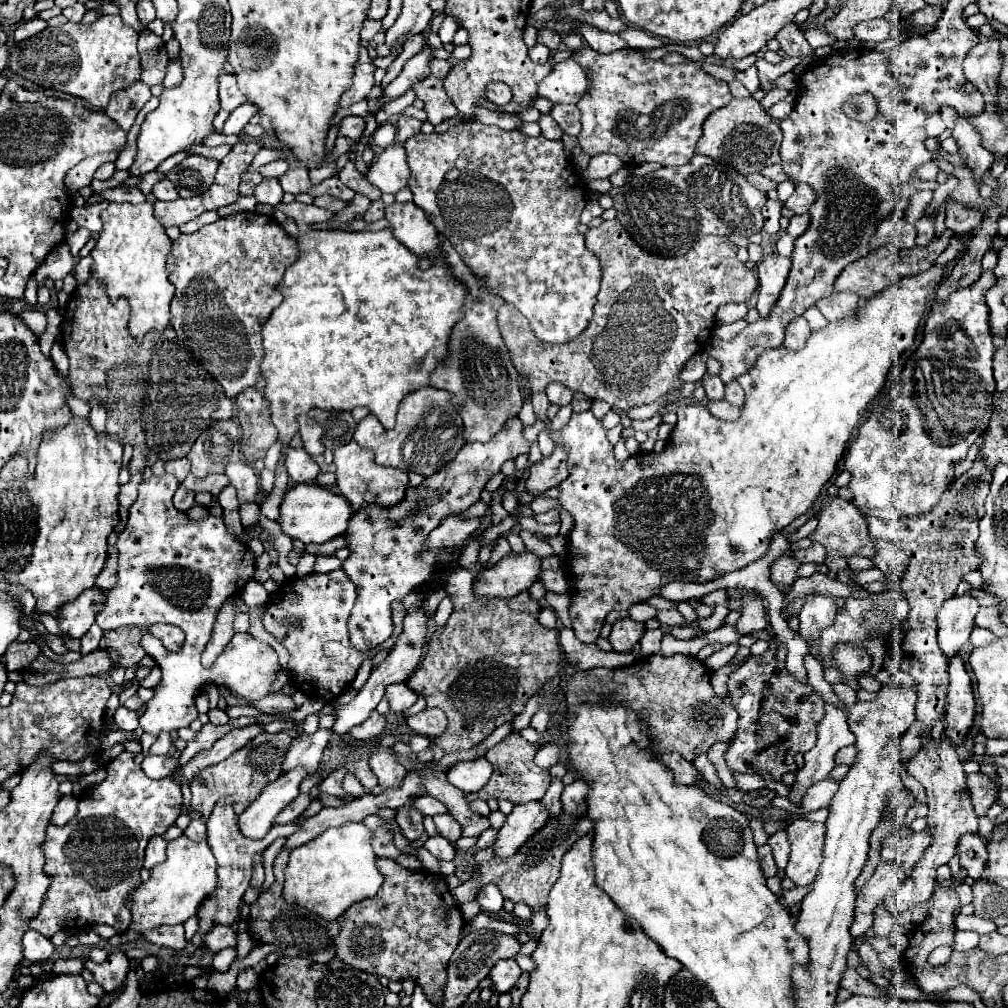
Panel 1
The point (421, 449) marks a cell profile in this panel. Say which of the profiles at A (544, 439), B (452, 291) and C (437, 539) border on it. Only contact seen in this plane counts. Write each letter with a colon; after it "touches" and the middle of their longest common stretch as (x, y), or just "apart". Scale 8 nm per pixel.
A: apart
B: touches (397, 409)
C: apart

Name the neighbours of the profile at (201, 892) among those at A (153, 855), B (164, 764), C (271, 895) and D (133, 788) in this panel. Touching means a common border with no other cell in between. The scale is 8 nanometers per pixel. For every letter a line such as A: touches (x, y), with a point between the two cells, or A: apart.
A: touches (164, 860)
B: apart
C: apart
D: touches (129, 907)

